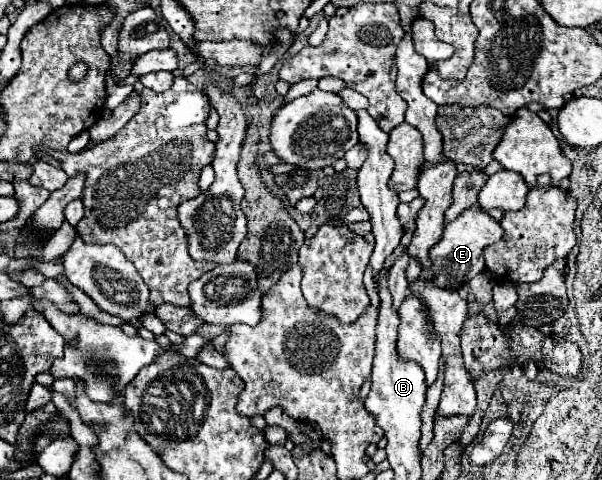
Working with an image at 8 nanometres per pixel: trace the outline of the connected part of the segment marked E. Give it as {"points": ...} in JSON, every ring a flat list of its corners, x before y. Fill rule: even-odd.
{"points":[[473,206,465,210,461,216,457,216,453,222,445,226,445,236,431,248,431,262,435,270,435,284,441,288,461,288,465,286,475,274,483,272,485,258,483,250,489,244,495,244,501,240,503,228,499,222,495,222,485,210,479,206]]}

